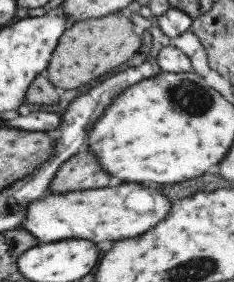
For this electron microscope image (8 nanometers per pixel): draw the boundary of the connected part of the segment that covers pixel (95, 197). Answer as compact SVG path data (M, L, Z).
M117 185L105 189L87 189L65 193L59 197L45 195L43 201L33 201L27 209L25 227L39 241L59 241L59 239L87 239L93 243L119 241L127 237L137 237L147 229L155 227L171 209L171 203L161 191L147 189L141 185Z

